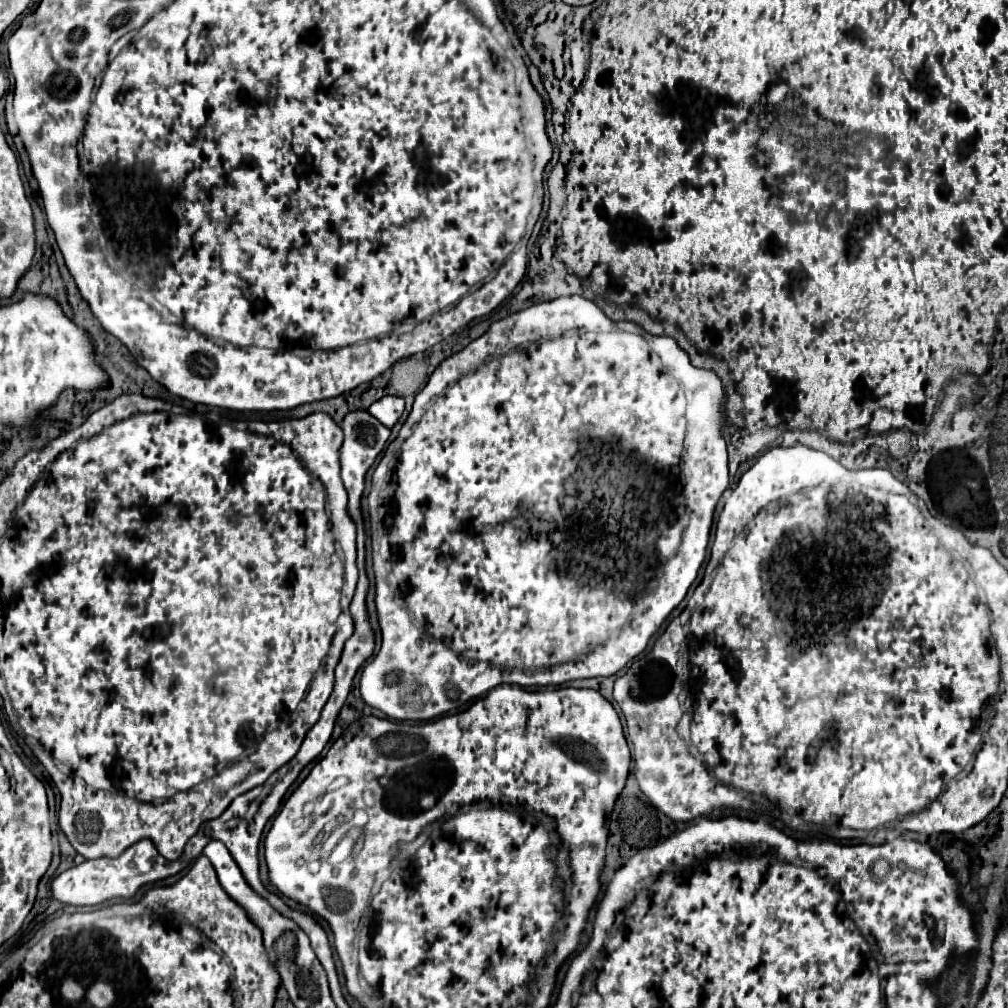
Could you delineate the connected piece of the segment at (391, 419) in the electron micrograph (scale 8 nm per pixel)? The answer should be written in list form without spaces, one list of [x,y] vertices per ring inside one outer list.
[[[387,395],[379,401],[375,401],[371,407],[369,407],[369,413],[379,419],[383,425],[387,425],[389,429],[401,419],[403,415],[403,409],[405,409],[405,401],[403,397],[397,397],[397,395]]]

